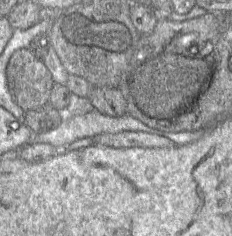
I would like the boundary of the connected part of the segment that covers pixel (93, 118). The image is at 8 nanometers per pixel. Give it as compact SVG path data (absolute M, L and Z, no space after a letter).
M94 108L85 114L65 113L64 119L56 128L34 134L29 143L48 143L62 150L70 143L84 137L94 138L102 133L121 131L144 131L162 136L162 130L152 128L129 114L112 117Z

